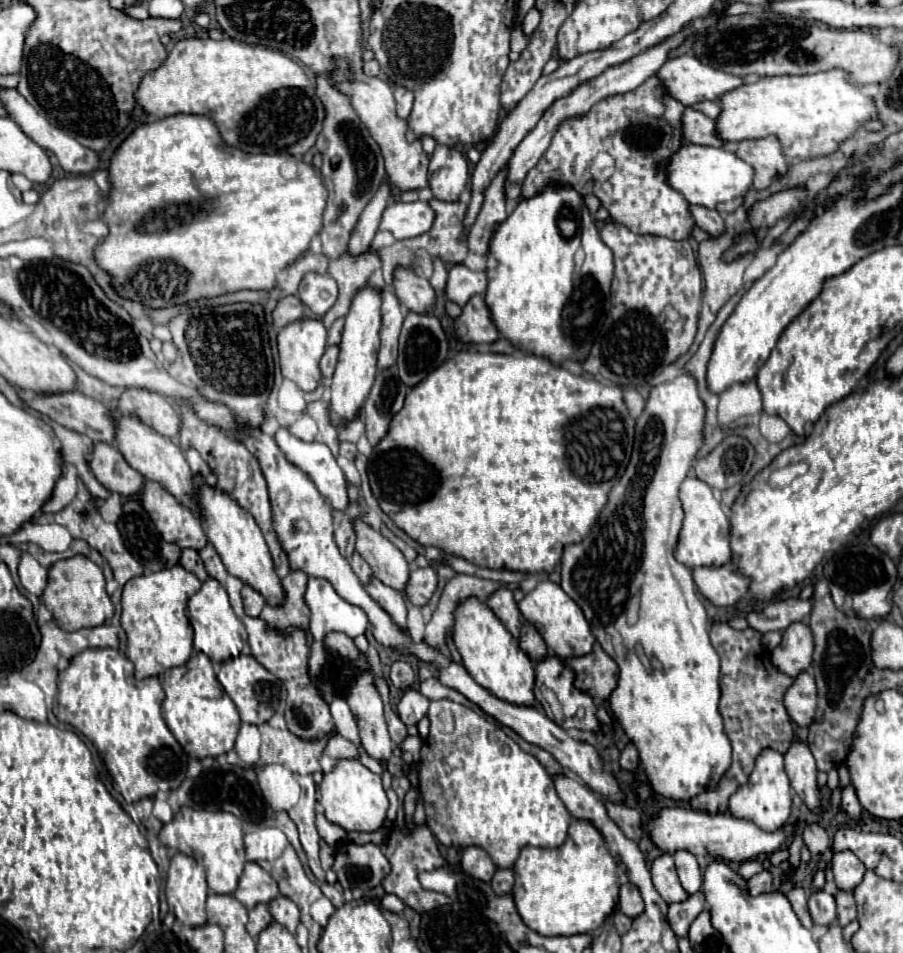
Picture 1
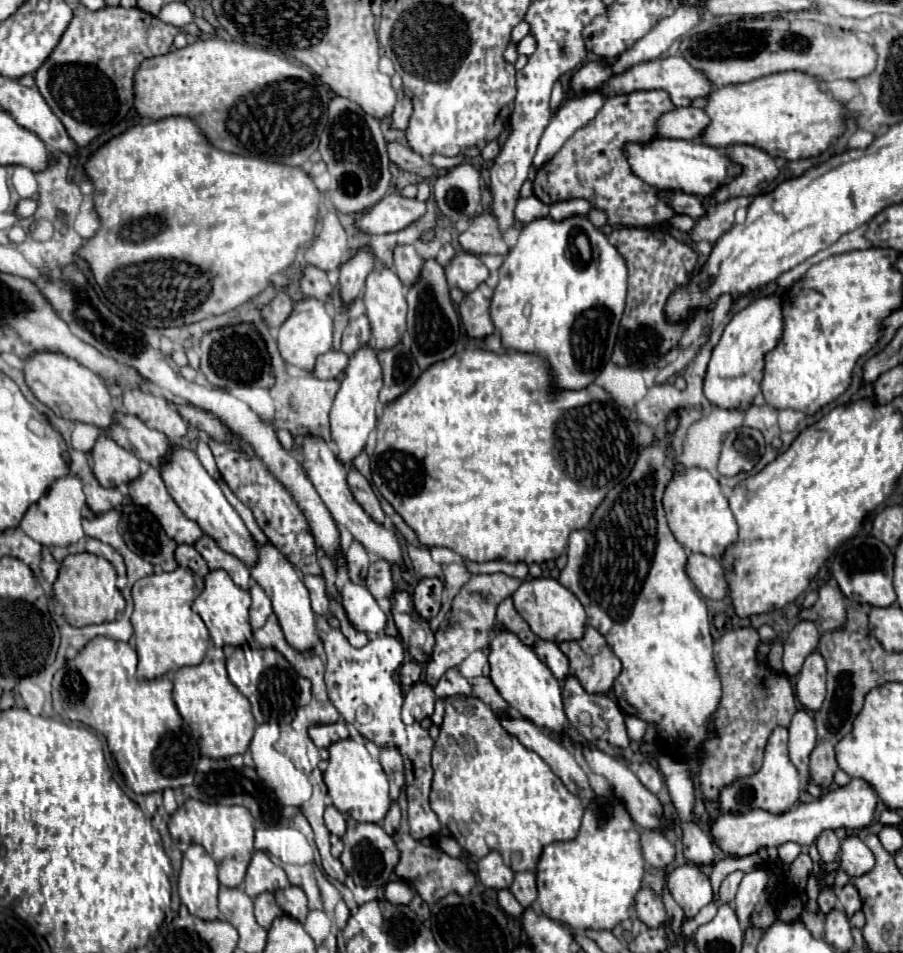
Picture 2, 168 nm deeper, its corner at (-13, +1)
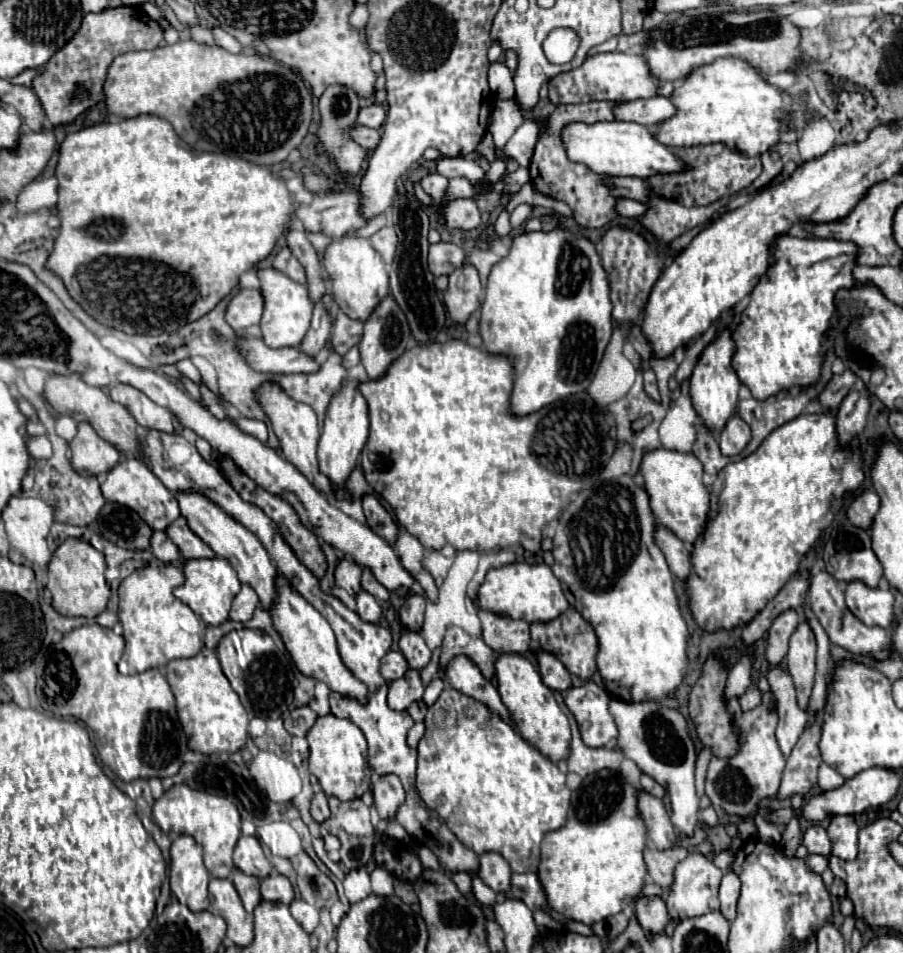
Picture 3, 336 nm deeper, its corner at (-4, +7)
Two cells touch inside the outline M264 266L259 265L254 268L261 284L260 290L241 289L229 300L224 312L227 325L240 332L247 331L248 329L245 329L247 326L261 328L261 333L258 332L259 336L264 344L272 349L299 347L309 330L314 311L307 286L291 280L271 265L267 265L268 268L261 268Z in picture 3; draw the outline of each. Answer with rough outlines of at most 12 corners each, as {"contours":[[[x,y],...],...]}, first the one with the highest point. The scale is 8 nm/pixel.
{"contours":[[[271,265],[254,268],[272,349],[299,347],[314,311],[307,286]],[[239,290],[225,310],[233,330],[257,327],[263,314],[260,290]]]}

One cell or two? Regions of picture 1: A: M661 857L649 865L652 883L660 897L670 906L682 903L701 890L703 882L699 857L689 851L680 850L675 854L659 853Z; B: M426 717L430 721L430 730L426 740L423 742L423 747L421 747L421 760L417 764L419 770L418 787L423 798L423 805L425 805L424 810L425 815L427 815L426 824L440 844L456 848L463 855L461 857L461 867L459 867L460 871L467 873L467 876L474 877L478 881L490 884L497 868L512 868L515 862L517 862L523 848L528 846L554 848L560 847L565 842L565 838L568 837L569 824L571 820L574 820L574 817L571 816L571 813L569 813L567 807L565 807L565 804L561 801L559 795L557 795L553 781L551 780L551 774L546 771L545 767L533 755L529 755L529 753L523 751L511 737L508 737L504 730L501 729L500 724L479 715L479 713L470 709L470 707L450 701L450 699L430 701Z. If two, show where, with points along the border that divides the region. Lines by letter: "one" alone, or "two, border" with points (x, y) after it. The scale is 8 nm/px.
A: two, border (672, 854), (680, 885), (689, 896)
B: two, border (460, 851), (466, 846), (480, 846), (497, 867)

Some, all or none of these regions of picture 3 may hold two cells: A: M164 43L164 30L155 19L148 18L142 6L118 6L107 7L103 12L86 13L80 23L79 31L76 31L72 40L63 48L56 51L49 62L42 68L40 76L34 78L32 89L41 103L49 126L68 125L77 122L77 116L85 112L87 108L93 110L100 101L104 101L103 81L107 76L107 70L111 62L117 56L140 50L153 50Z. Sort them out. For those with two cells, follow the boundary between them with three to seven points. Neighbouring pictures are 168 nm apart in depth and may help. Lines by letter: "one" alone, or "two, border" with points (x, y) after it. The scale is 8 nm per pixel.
A: one

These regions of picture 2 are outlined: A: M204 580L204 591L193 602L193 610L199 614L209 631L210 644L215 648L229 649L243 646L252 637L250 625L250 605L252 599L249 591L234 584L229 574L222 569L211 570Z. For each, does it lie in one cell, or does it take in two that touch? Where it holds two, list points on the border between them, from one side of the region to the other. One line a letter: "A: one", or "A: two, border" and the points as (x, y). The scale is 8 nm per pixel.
A: one

